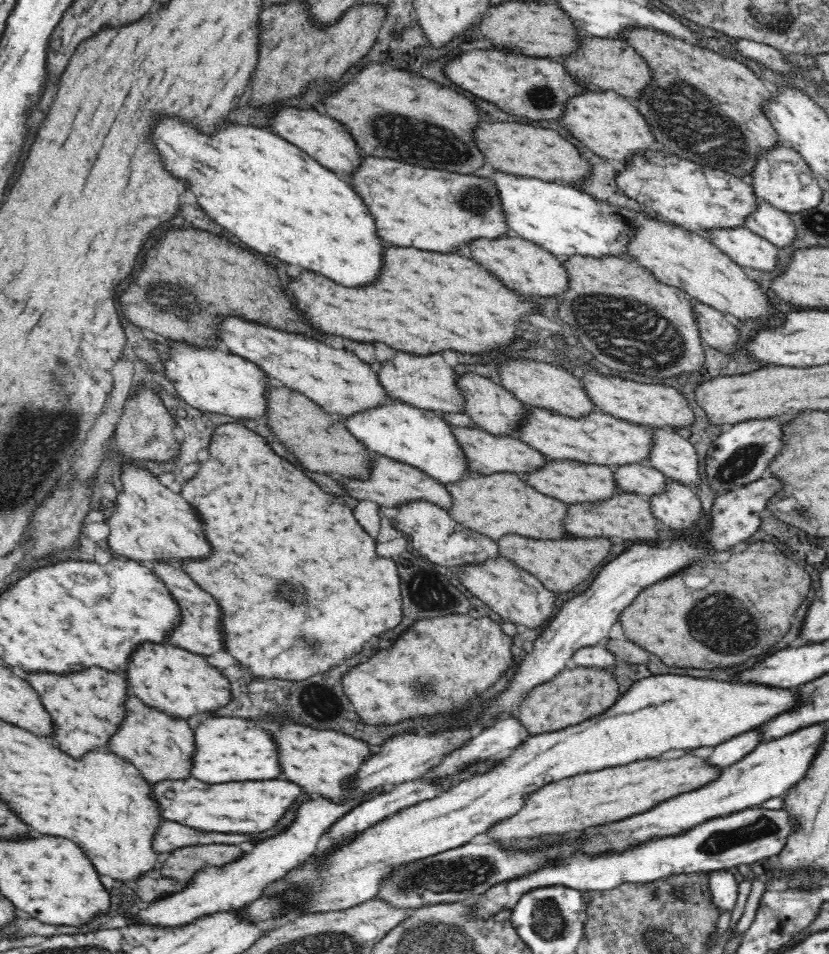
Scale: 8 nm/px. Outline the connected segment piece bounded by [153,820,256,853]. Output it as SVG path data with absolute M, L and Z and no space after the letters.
M166 820L154 836L154 850L156 852L172 852L173 850L196 846L196 844L242 844L254 842L254 836L246 834L218 834L218 832L200 832L178 822Z

